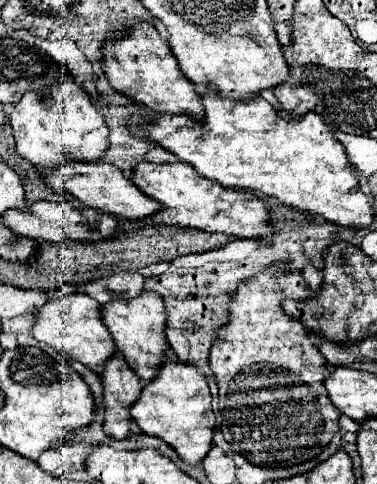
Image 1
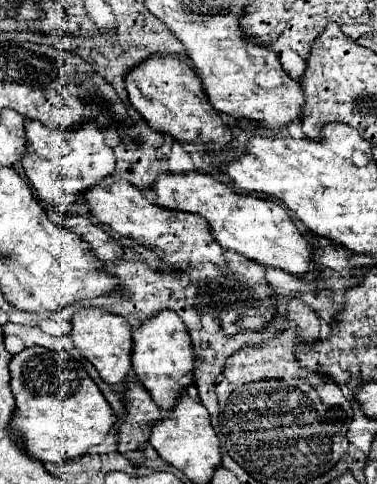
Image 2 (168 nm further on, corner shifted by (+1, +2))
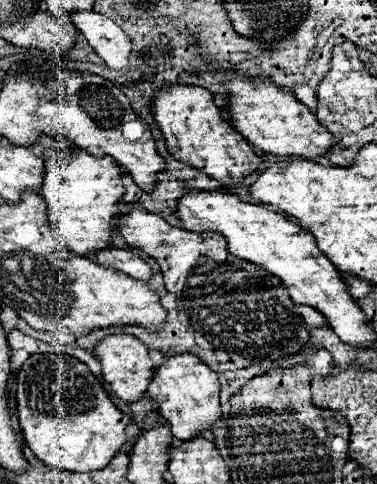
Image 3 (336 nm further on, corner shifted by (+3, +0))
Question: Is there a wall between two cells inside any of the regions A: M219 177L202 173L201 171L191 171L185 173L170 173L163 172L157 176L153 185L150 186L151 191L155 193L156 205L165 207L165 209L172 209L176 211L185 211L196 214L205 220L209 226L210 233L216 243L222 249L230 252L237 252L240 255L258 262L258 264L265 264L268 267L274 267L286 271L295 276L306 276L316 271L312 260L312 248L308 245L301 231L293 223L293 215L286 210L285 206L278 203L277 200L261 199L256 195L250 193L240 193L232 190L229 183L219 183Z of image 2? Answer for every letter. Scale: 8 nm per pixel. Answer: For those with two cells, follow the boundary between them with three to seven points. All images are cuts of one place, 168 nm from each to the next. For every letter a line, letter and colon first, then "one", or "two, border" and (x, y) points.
A: one

